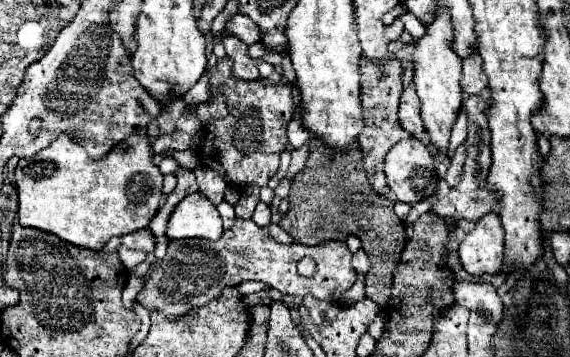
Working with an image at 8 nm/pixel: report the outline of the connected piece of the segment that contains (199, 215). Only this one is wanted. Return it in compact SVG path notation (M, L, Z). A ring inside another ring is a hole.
M191 193L187 195L171 213L167 223L167 237L169 239L219 239L223 233L221 215L217 215L217 207L203 195Z

